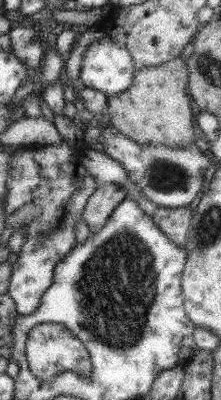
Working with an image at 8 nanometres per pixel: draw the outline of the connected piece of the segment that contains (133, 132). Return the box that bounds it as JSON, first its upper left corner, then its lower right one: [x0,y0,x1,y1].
[106,58,195,149]

